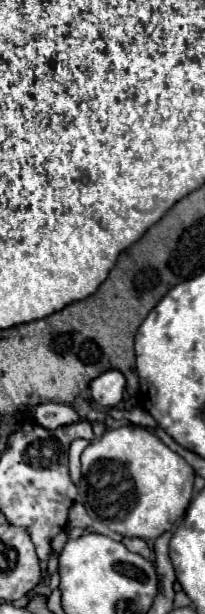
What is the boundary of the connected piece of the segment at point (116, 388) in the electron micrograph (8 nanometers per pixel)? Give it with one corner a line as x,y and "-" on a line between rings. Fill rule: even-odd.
106,371
90,383
92,399
102,407
116,407
124,397
126,379
120,371

